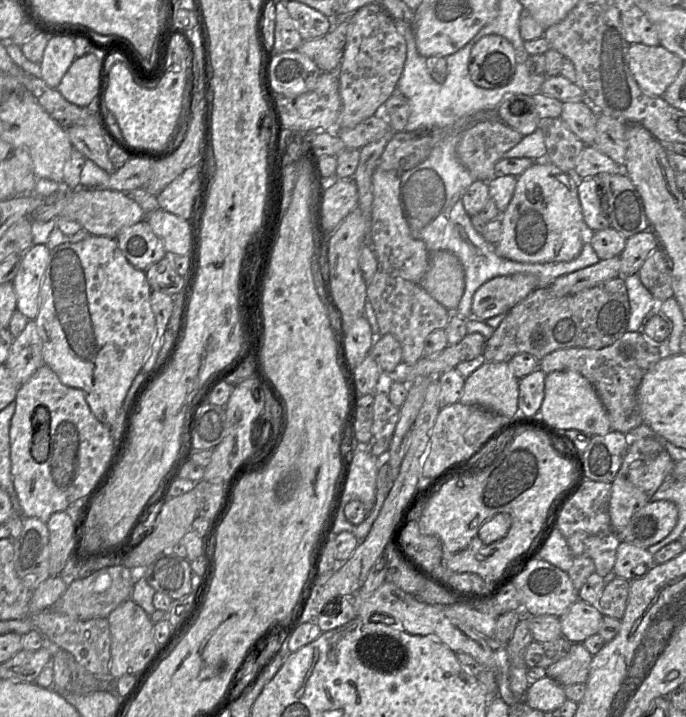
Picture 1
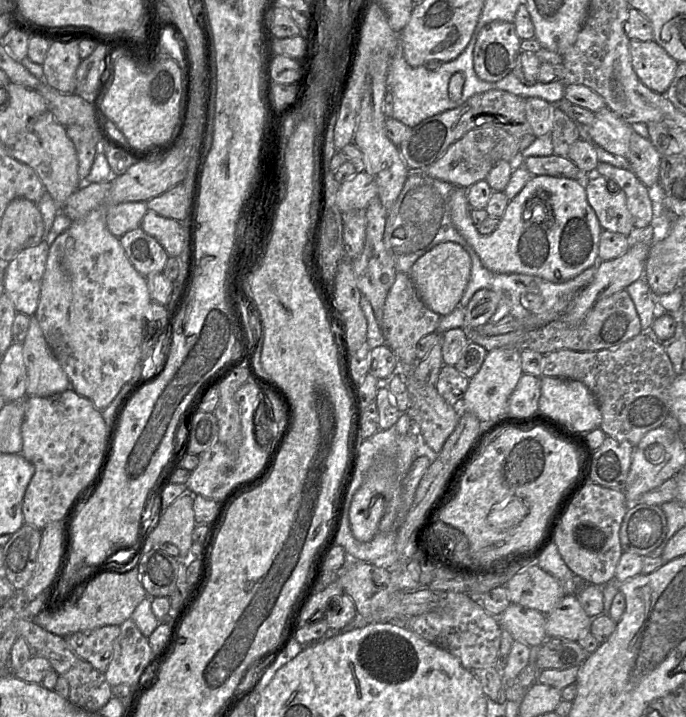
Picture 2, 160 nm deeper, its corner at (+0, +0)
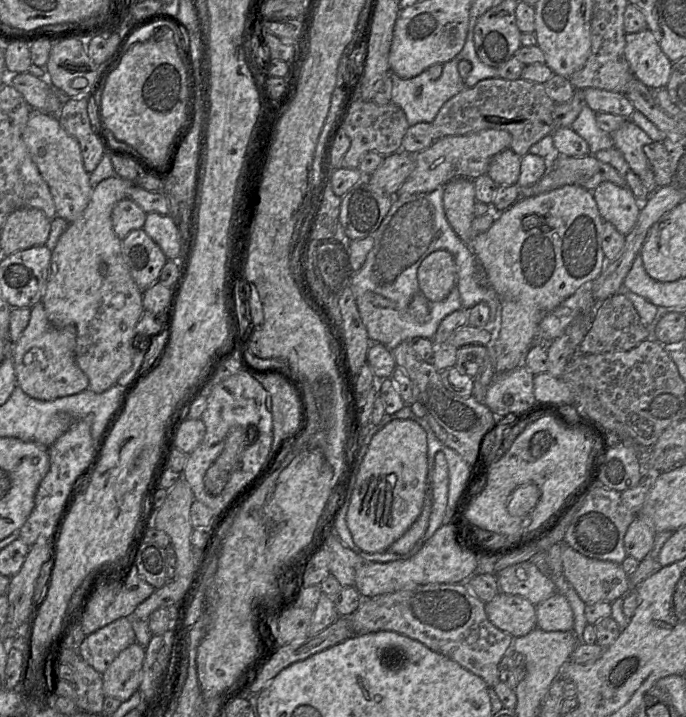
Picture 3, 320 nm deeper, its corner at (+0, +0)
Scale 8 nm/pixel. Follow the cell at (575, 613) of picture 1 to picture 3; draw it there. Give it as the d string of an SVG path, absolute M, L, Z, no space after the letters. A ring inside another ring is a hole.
M555 593L536 606L537 627L543 631L573 631L574 617L567 598Z

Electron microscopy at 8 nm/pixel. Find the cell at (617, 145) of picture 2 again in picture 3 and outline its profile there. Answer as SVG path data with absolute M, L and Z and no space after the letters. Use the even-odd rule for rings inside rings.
M626 119L617 130L609 135L613 141L613 146L623 154L641 184L649 194L654 193L659 187L643 151L643 147L652 143L653 140L630 119Z

